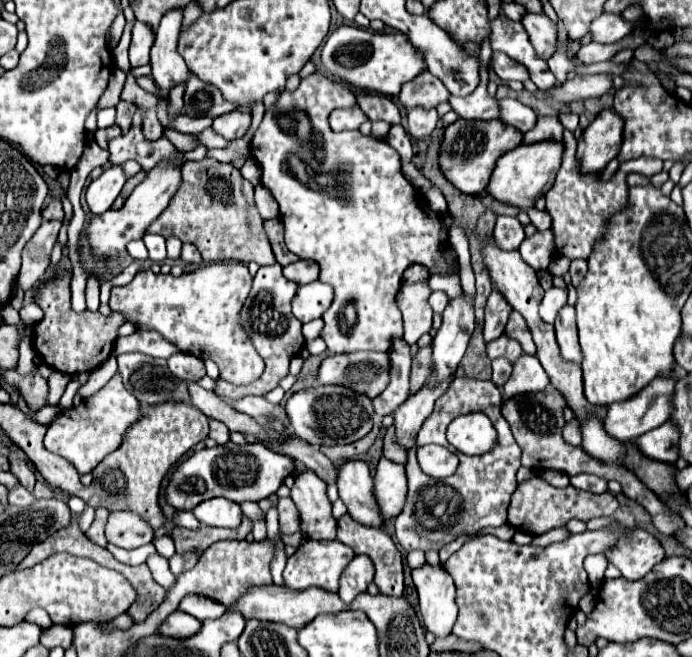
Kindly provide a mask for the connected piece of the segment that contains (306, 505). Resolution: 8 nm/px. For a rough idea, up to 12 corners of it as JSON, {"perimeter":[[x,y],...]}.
{"perimeter":[[311,469],[295,475],[291,499],[305,539],[337,537],[327,485]]}

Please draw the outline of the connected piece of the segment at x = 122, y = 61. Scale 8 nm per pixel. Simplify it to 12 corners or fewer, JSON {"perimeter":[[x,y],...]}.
{"perimeter":[[131,27],[123,29],[119,45],[113,49],[117,69],[129,69],[127,49],[131,43]]}

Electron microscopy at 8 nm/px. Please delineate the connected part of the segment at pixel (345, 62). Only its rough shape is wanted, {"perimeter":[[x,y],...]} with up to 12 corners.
{"perimeter":[[343,25],[321,69],[395,97],[425,71],[403,33]]}

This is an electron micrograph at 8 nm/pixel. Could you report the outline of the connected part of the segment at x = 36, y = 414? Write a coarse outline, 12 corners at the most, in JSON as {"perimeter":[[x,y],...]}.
{"perimeter":[[27,405],[19,407],[31,421],[51,425],[61,407],[43,407],[31,411]]}

